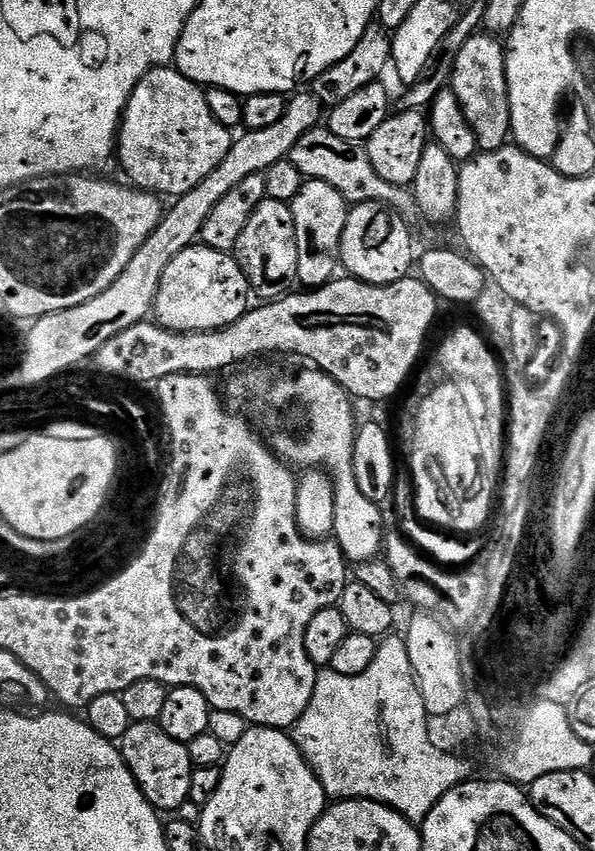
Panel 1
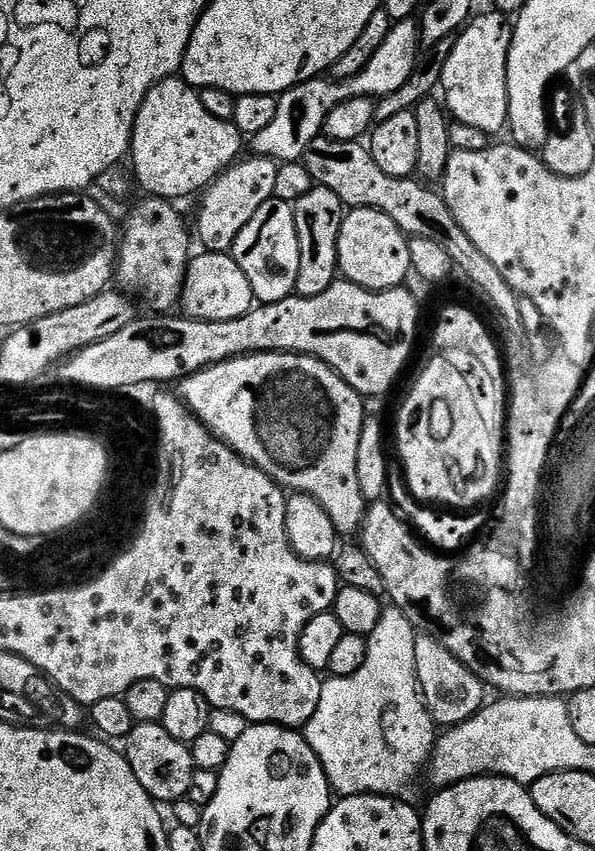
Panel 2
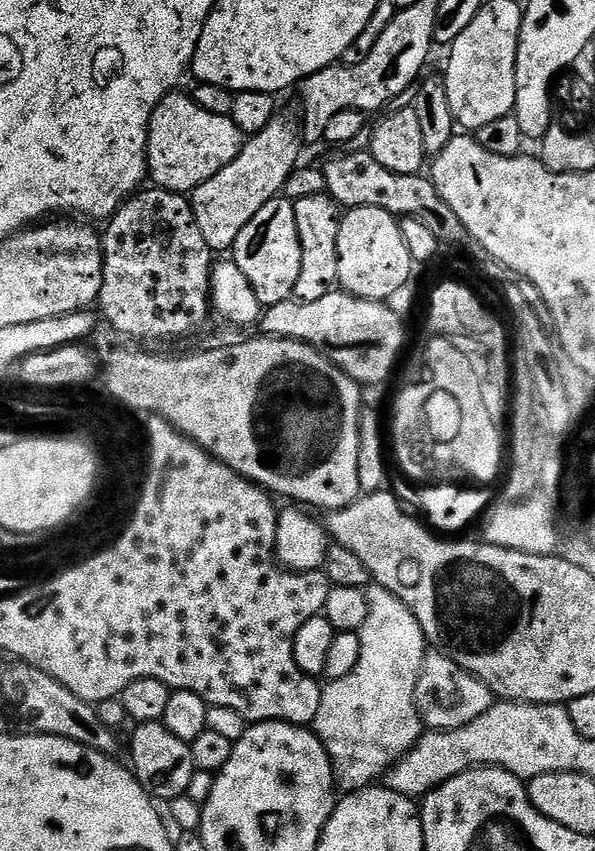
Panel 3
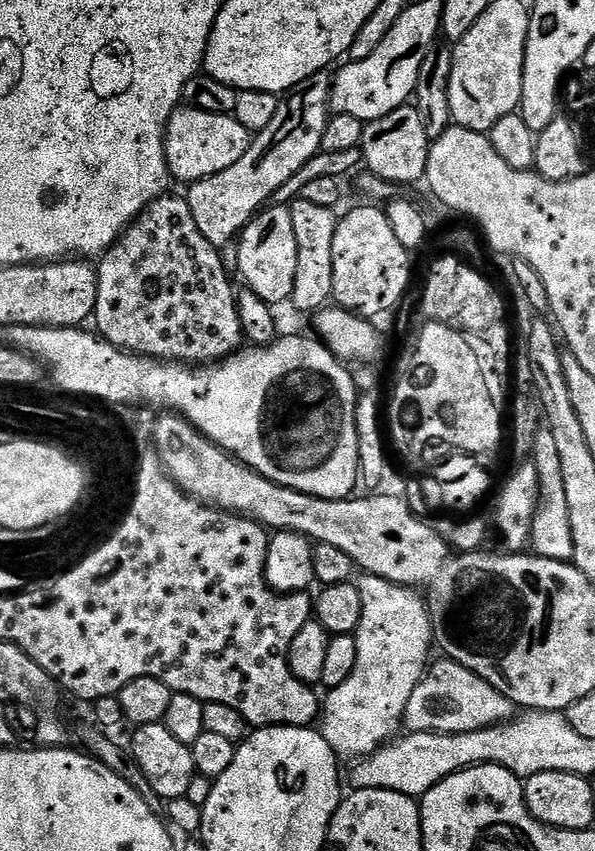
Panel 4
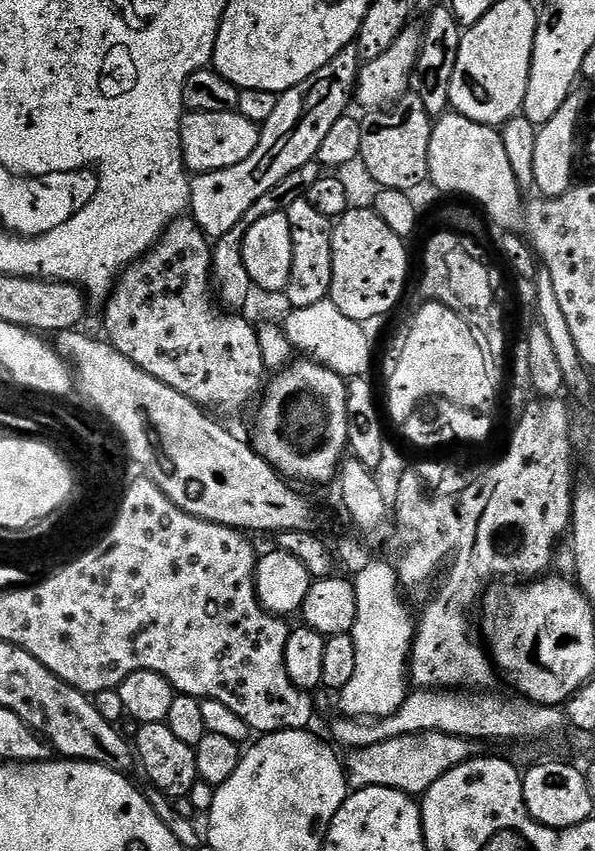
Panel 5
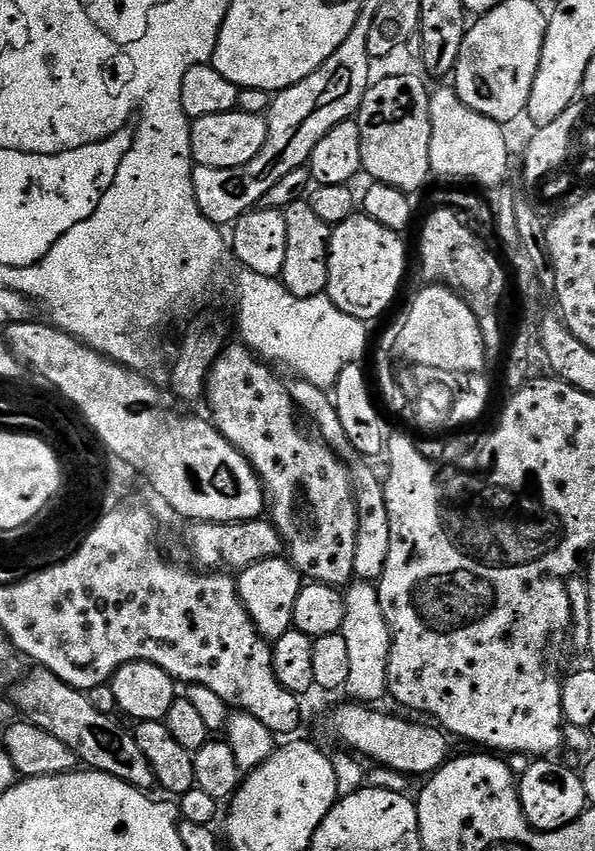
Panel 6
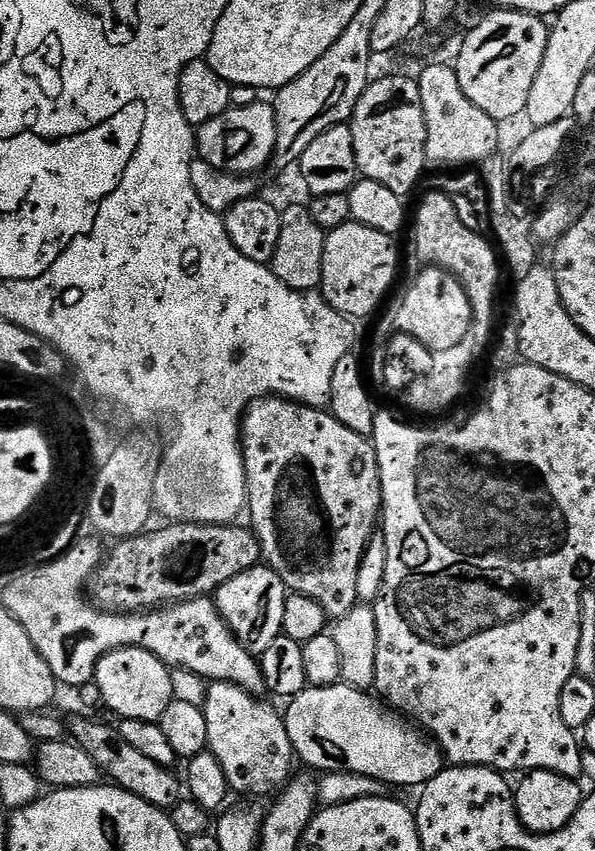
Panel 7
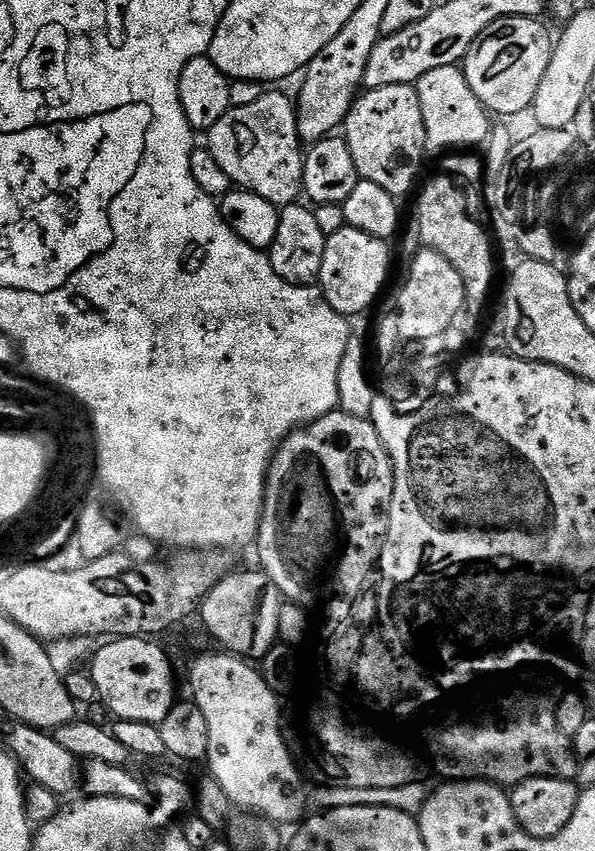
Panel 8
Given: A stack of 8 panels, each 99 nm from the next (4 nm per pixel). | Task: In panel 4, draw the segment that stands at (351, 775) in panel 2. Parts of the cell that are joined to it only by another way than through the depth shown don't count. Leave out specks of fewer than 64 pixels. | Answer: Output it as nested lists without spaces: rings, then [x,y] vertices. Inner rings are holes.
[[[367,574],[359,577],[358,587],[362,594],[362,622],[358,622],[358,630],[354,633],[358,646],[358,662],[354,662],[350,678],[346,678],[342,686],[331,689],[327,693],[328,697],[323,697],[322,715],[318,720],[318,731],[340,758],[366,757],[371,752],[377,752],[401,731],[407,702],[425,676],[430,664],[428,651],[434,648],[432,613],[429,605],[424,605],[416,588],[407,588],[404,584],[395,584],[381,576]]]

